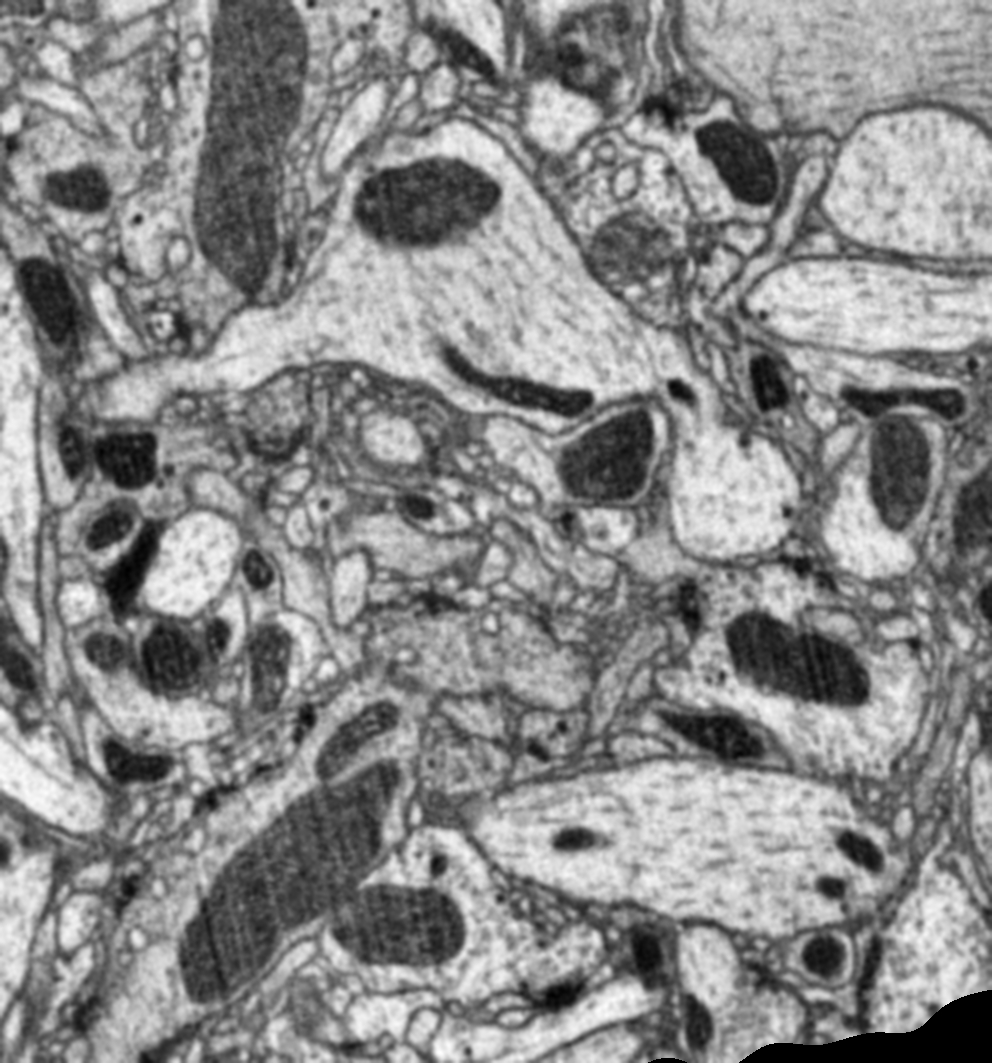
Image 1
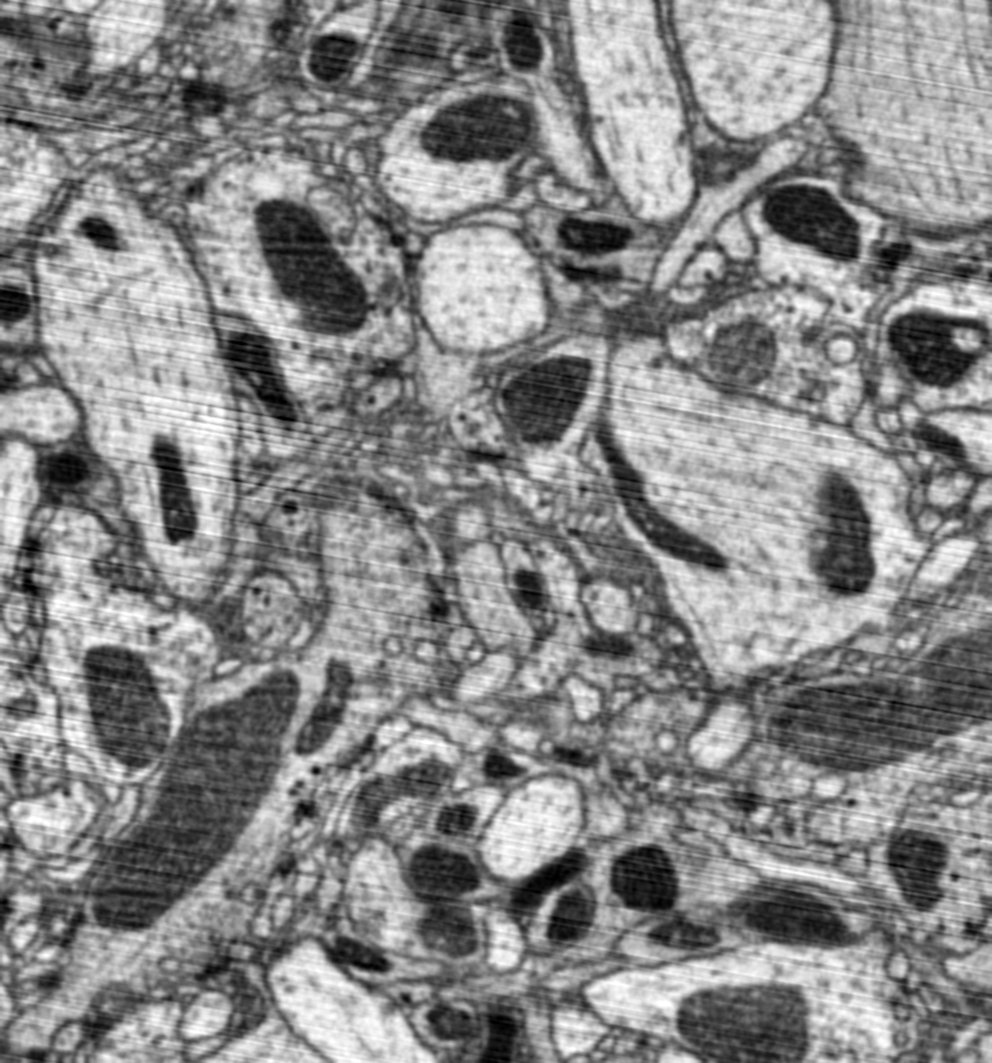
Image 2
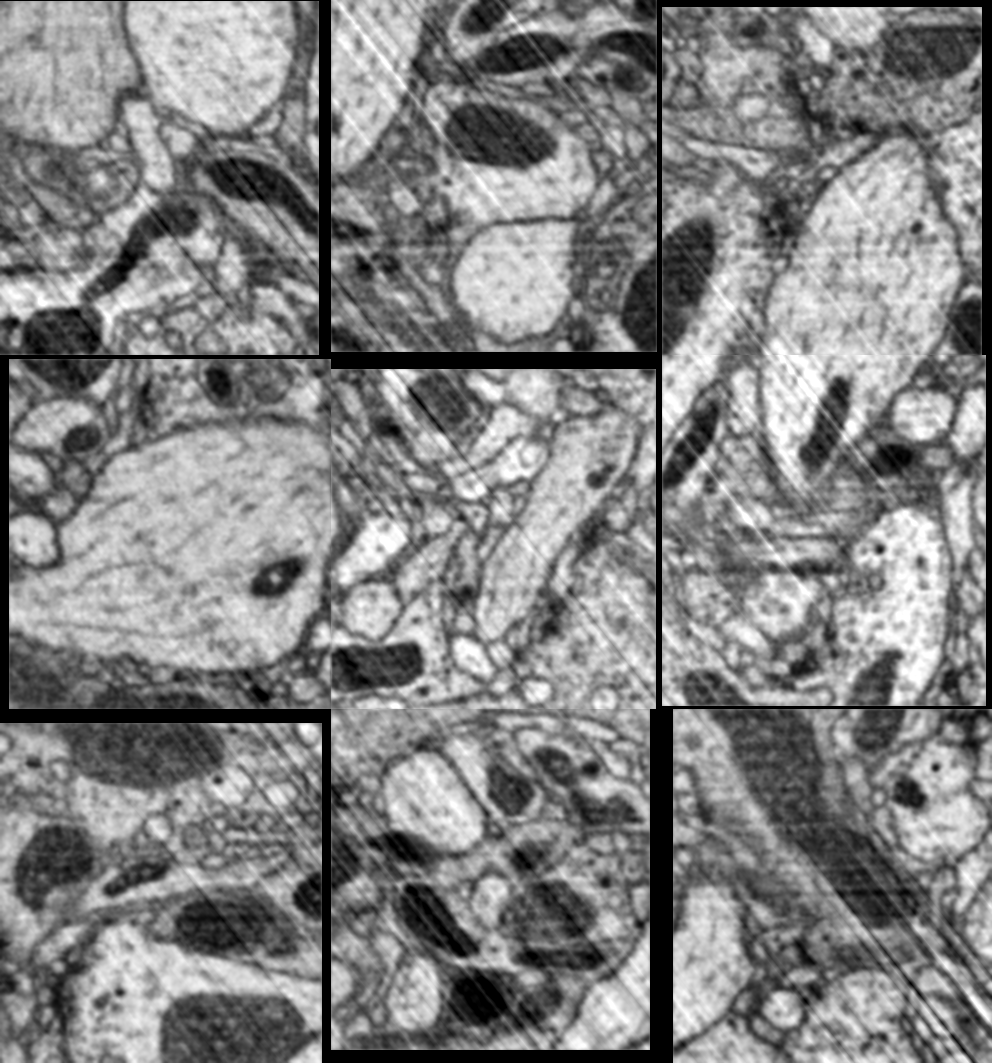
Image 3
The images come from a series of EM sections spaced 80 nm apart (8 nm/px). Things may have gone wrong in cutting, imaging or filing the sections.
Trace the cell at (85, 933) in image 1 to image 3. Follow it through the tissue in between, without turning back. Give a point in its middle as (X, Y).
(785, 1010)

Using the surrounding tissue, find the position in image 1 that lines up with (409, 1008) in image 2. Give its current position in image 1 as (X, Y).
(47, 712)

